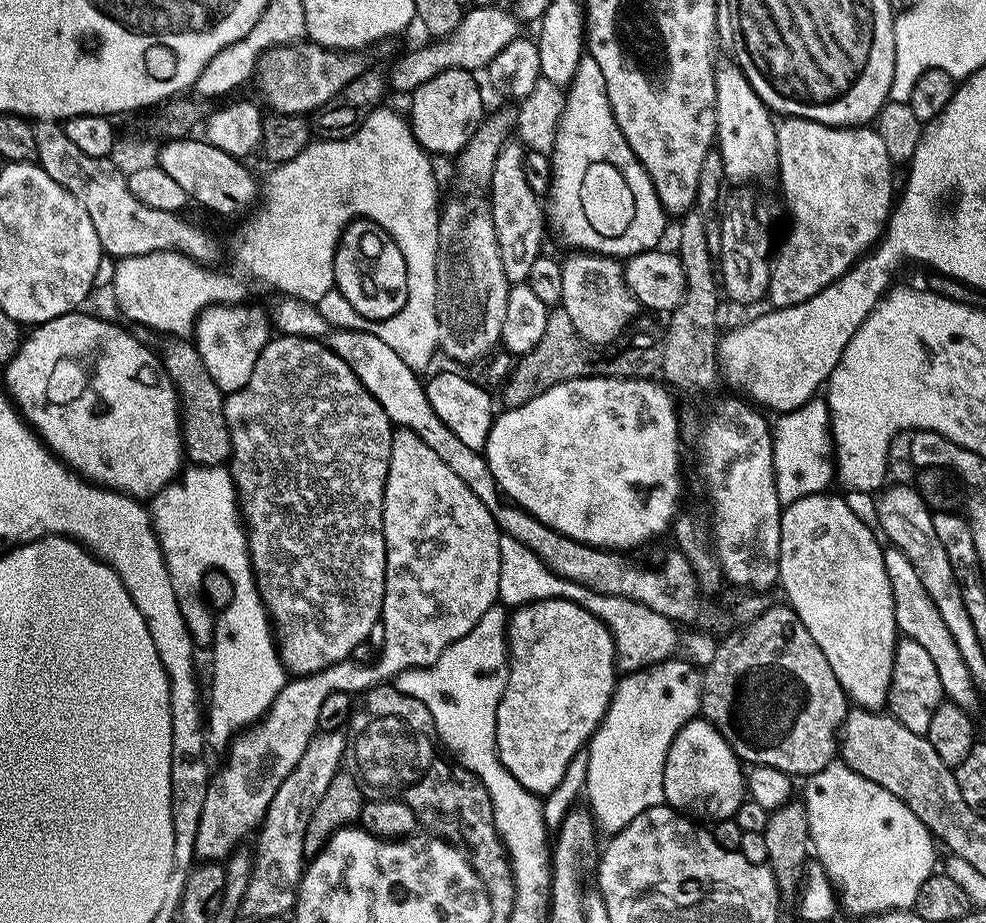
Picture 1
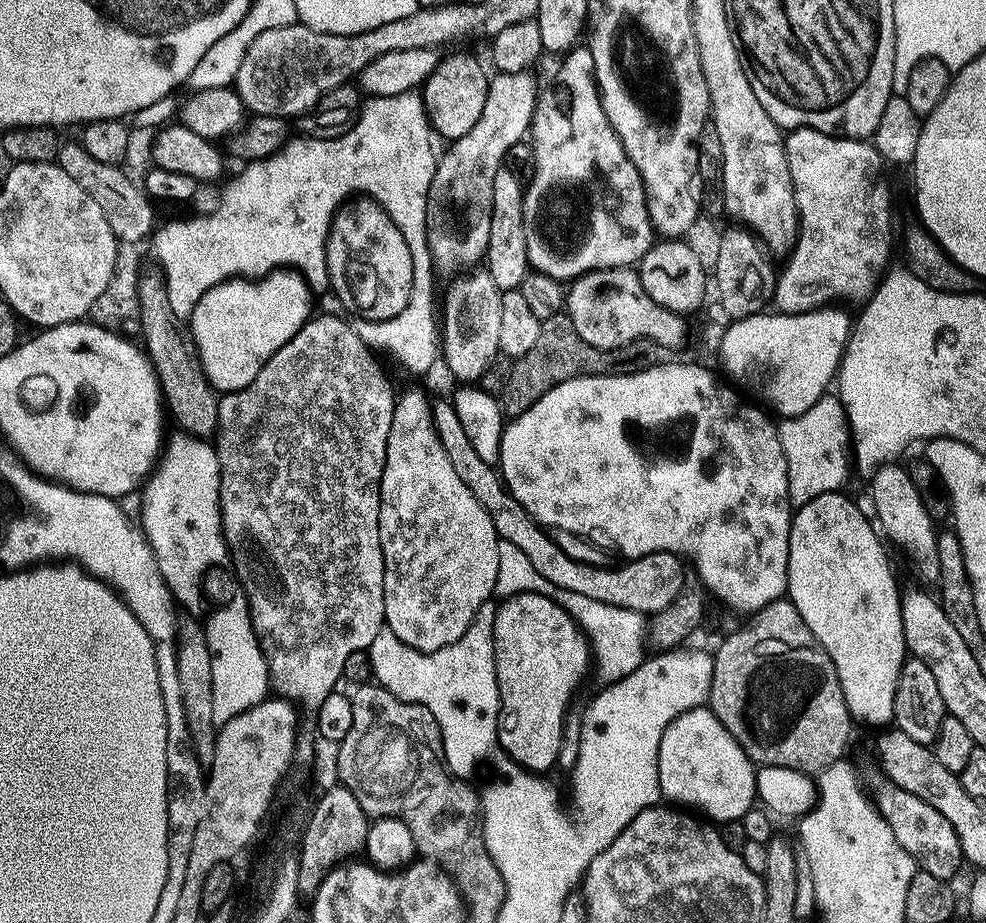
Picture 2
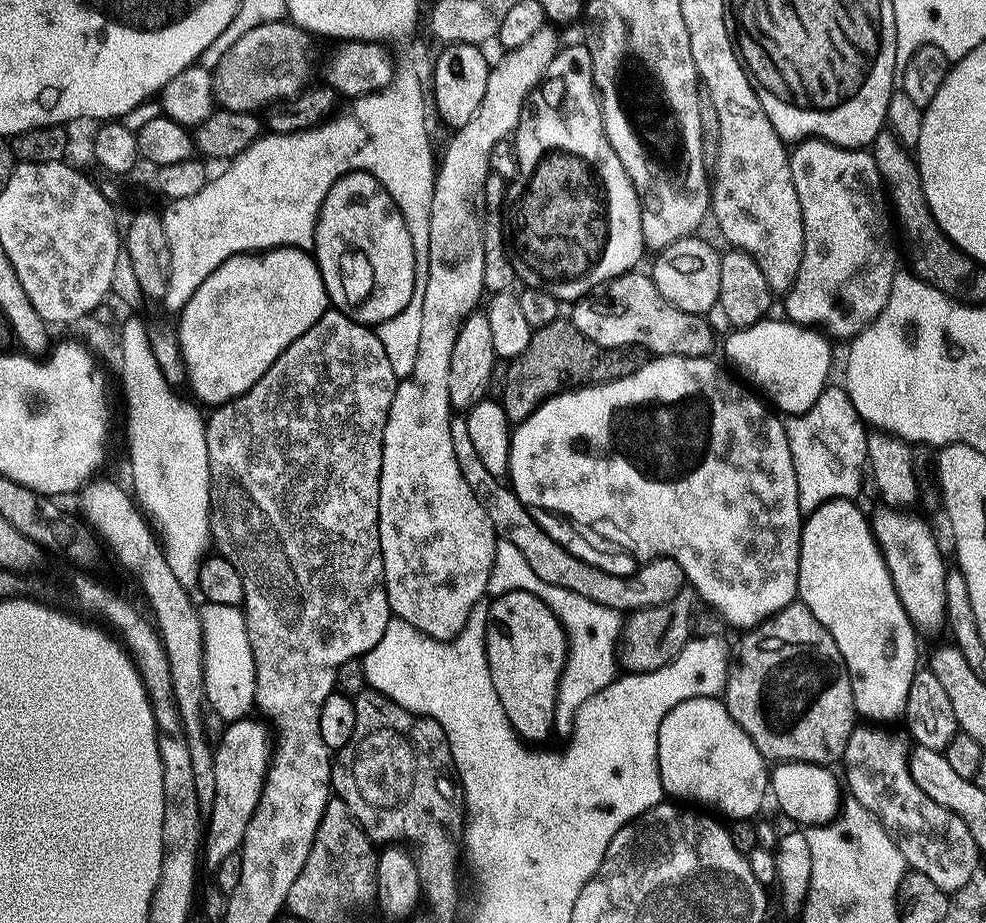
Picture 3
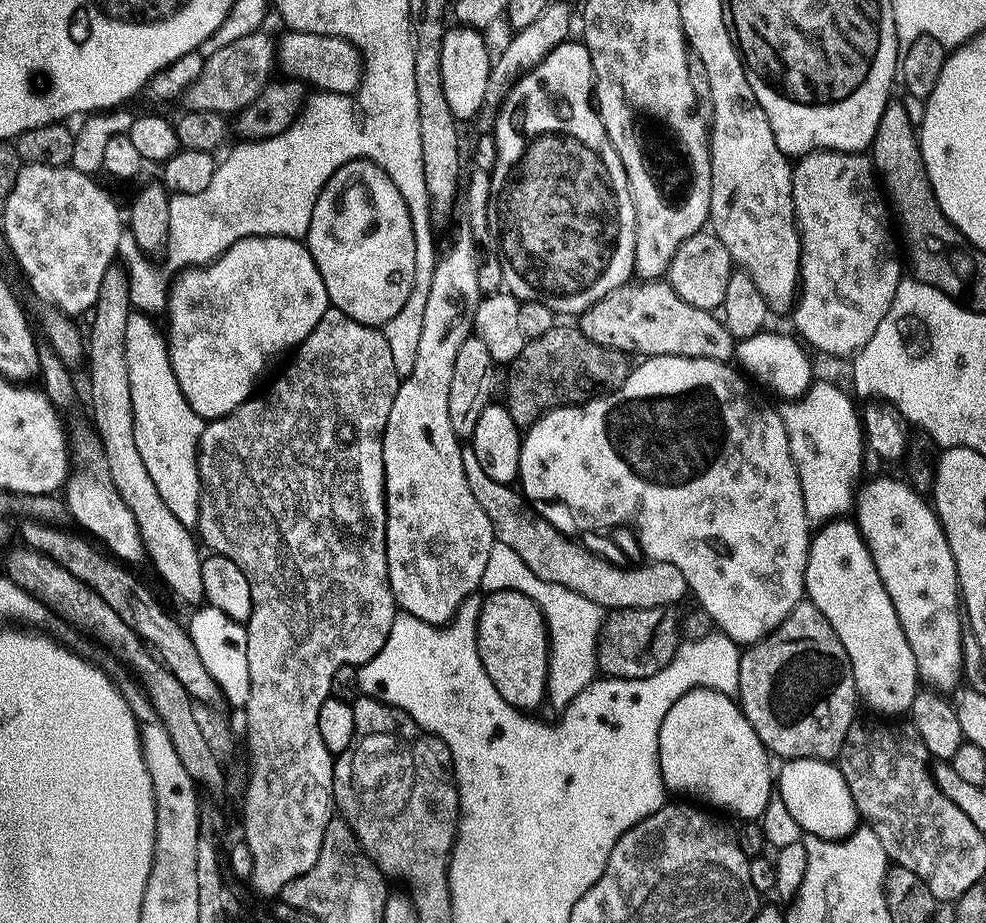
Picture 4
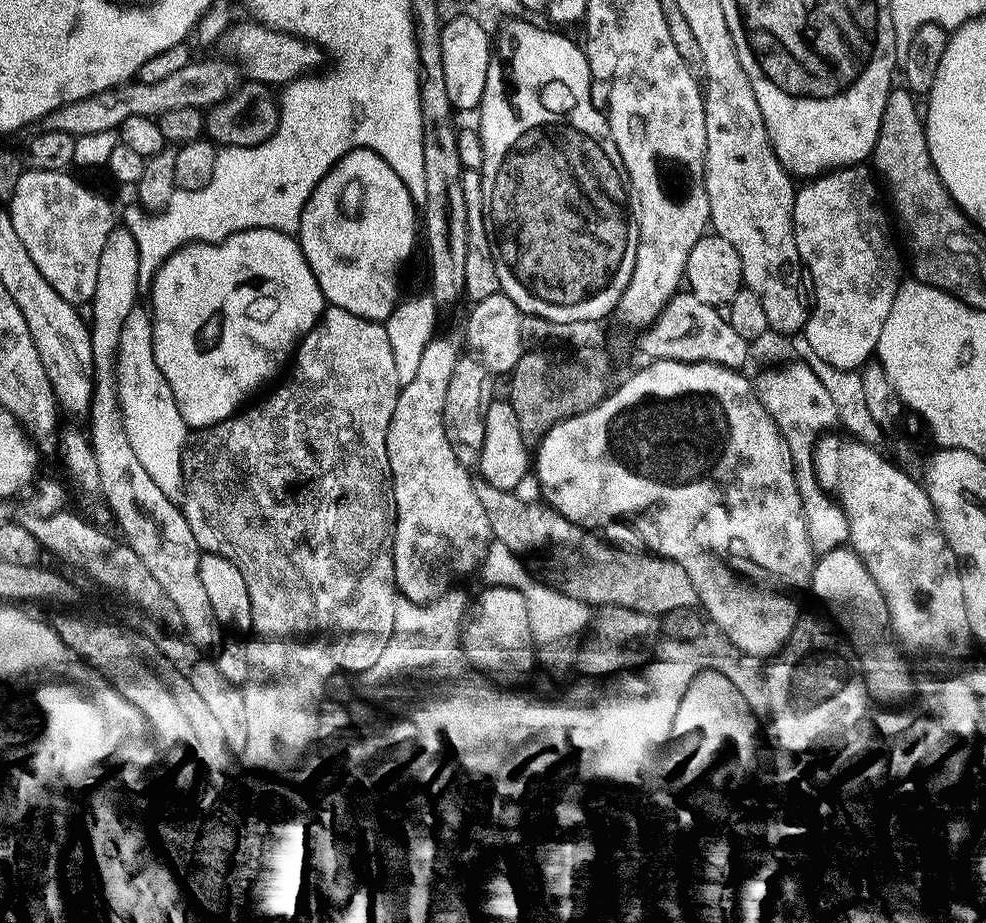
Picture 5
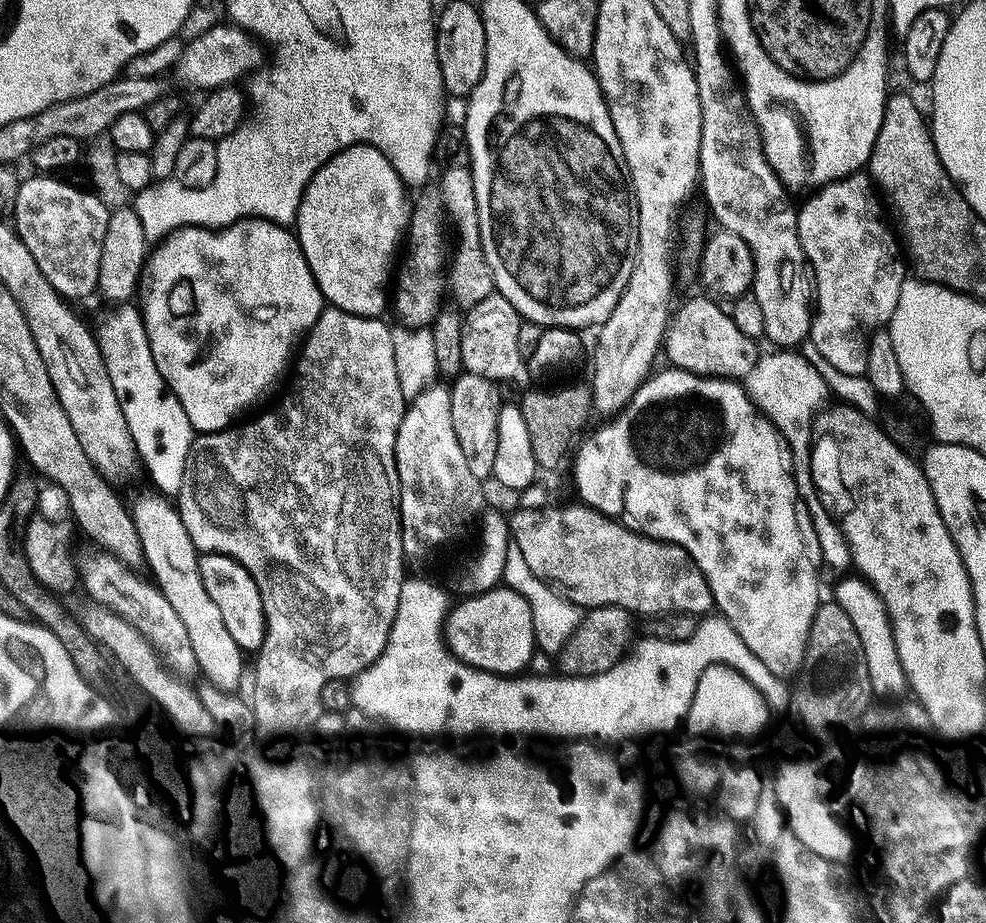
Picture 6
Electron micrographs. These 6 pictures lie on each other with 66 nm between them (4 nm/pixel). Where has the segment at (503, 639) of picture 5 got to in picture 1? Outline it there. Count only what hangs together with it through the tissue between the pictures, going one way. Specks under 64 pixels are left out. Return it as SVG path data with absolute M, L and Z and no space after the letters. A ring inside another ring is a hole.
M539 600L533 604L525 604L523 608L517 608L511 613L508 622L508 685L504 691L504 698L498 706L496 715L496 753L500 755L502 766L510 770L522 784L526 791L541 798L547 798L562 786L562 778L566 778L566 770L570 762L579 752L585 751L589 747L593 734L600 728L604 715L608 713L608 707L612 704L612 696L616 693L618 683L618 669L616 667L616 643L612 637L612 632L590 610L582 610L574 606L574 602L565 600Z

